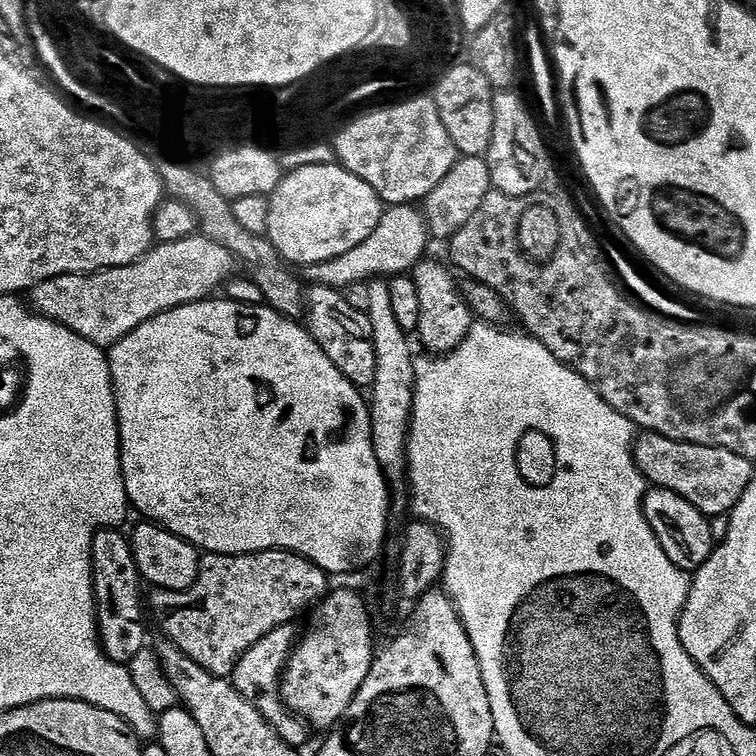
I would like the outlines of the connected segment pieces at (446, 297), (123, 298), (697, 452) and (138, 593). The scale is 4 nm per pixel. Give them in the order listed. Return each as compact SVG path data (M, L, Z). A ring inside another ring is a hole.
M425 258L410 273L414 286L418 286L419 308L422 310L422 318L418 318L415 335L420 336L423 351L428 354L455 351L458 346L462 346L462 342L466 342L474 323L471 306L464 299L461 289L456 289L456 280L452 277L453 269L445 264Z
M197 234L187 236L178 242L157 243L151 251L146 253L141 260L130 266L107 268L101 272L88 272L87 274L66 274L58 278L50 278L42 282L37 288L31 289L30 304L35 311L46 317L47 320L58 322L66 326L66 330L74 330L82 338L101 346L111 346L126 338L142 322L154 318L163 312L169 312L183 304L193 304L199 300L207 300L213 294L225 287L233 279L232 272L238 268L238 261L216 240L209 236Z
M657 432L637 435L634 451L638 470L651 487L674 490L678 498L686 498L690 506L709 518L724 518L732 513L754 479L753 461L734 454L734 450L678 442Z
M106 528L96 535L92 543L92 577L96 591L96 621L100 624L100 644L108 659L128 666L131 660L139 658L148 640L148 628L144 625L146 588L134 562L131 539L122 533L114 528Z

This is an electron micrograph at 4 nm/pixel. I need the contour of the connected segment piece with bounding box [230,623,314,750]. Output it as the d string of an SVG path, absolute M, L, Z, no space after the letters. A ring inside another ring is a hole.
M295 623L278 626L278 630L270 630L270 634L266 634L266 638L254 642L254 646L250 646L250 650L246 650L246 654L242 654L238 666L232 672L230 683L236 687L238 694L242 694L242 698L252 701L254 710L258 710L262 714L262 718L266 718L266 722L270 722L270 726L274 726L274 730L278 730L278 734L282 738L282 742L286 742L286 746L304 750L307 749L308 739L314 735L313 729L308 721L301 716L294 715L280 697L280 680L284 676L284 667L288 665L288 659L292 656L292 651L296 649L298 643L296 627Z

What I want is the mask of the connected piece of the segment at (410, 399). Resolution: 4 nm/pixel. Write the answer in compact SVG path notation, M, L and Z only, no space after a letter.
M377 278L370 283L370 310L367 312L374 338L374 354L378 358L378 374L370 389L370 422L374 454L380 463L384 477L388 479L391 491L409 491L408 475L408 431L412 425L414 410L414 390L416 389L416 362L412 356L409 333L398 326L390 303L390 290L383 279Z

